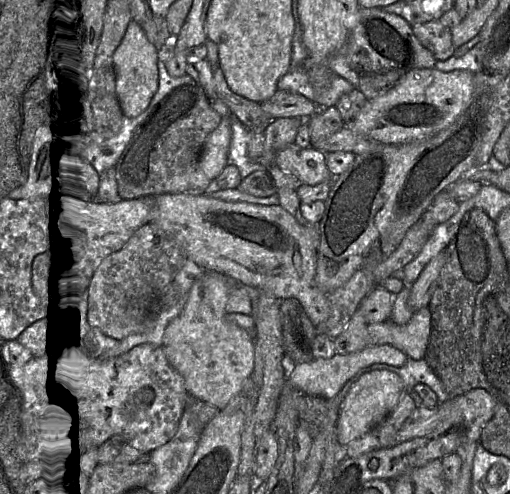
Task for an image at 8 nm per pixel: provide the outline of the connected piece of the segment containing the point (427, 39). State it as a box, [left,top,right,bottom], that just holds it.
[412,20,455,61]

